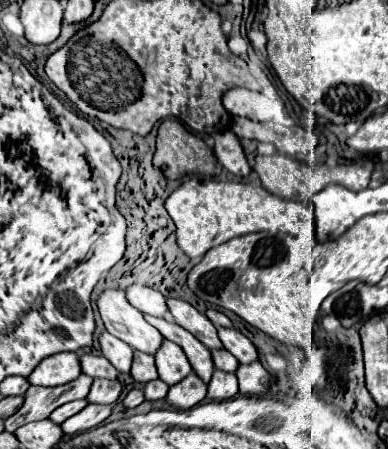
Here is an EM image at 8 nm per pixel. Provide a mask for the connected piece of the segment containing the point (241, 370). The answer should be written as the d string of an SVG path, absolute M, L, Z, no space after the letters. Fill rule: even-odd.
M261 362L241 364L235 372L239 380L239 394L241 396L265 396L271 388L273 376L261 366Z

